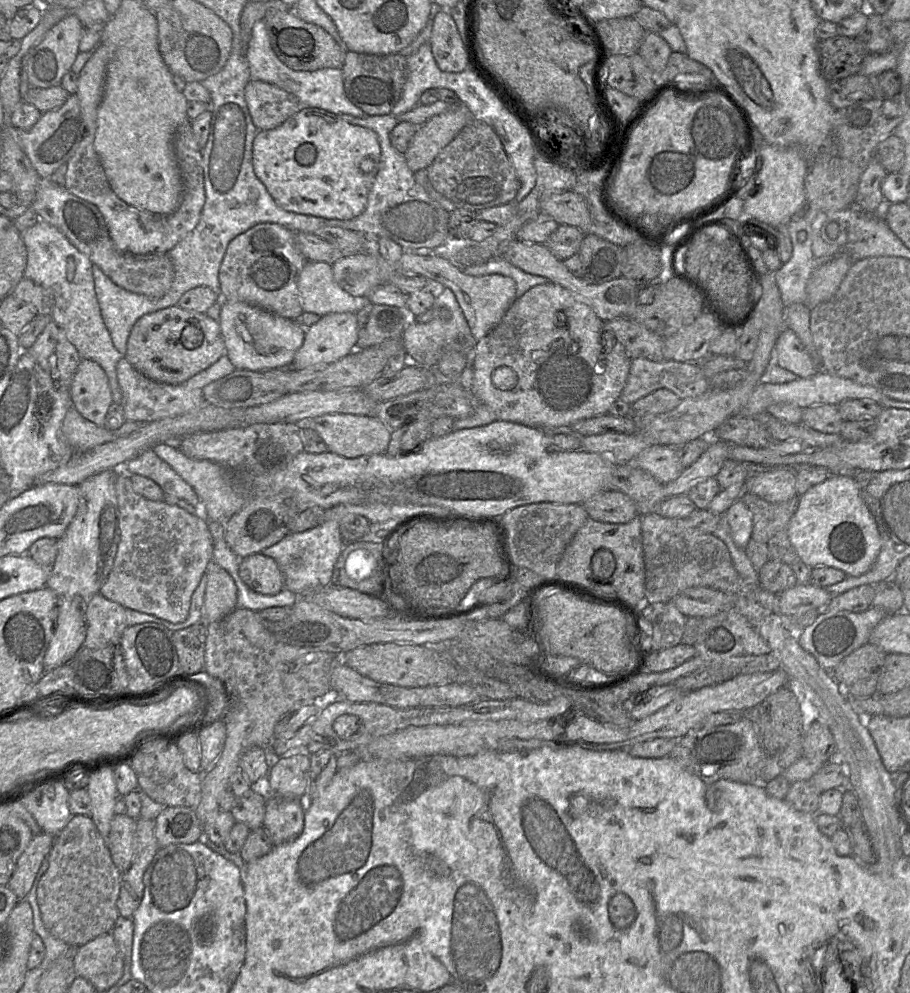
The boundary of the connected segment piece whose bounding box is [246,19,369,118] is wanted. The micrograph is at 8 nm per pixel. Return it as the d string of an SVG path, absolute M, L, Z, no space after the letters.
M263 19L255 22L252 27L246 59L249 64L251 79L267 82L287 91L300 101L302 108L314 107L333 114L349 114L360 118L369 116L347 98L344 91L341 68L296 71L282 63L270 45Z

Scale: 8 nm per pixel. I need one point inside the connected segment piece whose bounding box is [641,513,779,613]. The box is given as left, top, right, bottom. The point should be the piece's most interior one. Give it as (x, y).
(677, 556)

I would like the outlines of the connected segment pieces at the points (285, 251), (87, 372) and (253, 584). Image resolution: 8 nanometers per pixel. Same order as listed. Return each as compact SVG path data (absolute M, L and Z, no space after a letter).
M259 223L233 238L219 269L221 297L244 302L291 320L303 313L297 287L298 276L308 262L296 242L296 234L276 223Z
M82 359L70 386L72 406L87 420L104 427L113 403L109 380L94 361Z
M262 553L240 559L239 576L254 592L275 595L283 588L283 575L276 561Z

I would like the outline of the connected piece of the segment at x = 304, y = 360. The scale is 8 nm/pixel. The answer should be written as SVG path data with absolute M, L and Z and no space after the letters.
M330 313L305 329L304 340L289 368L303 370L349 355L357 342L356 313Z

